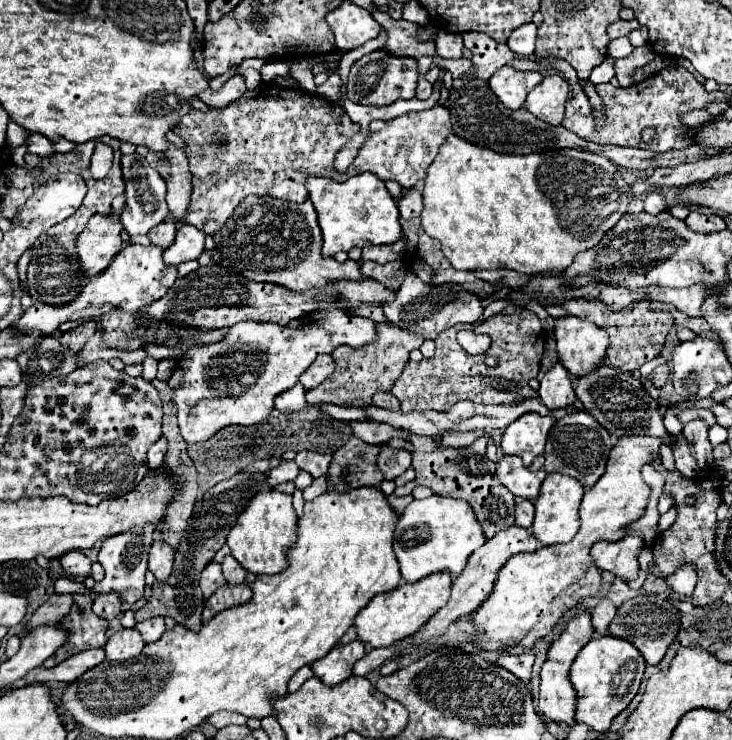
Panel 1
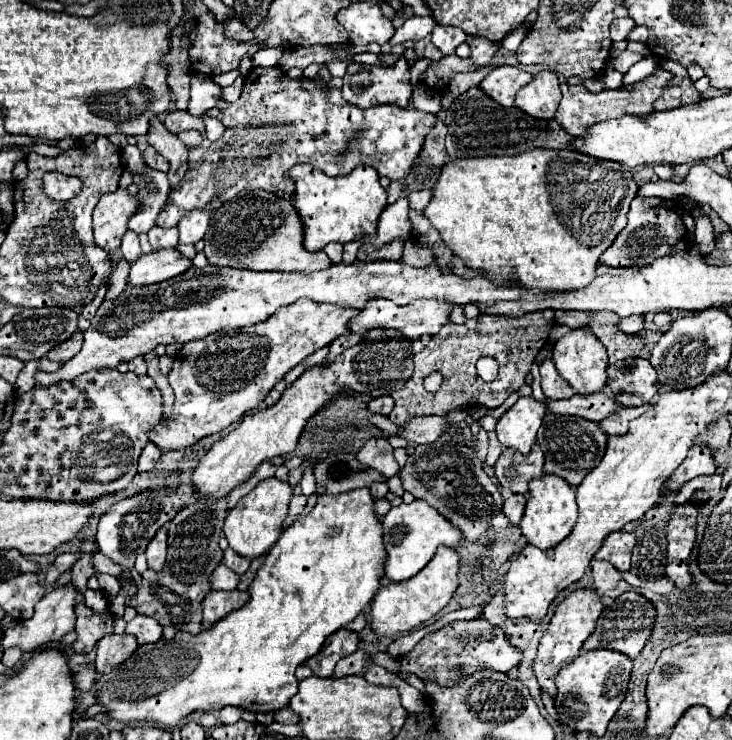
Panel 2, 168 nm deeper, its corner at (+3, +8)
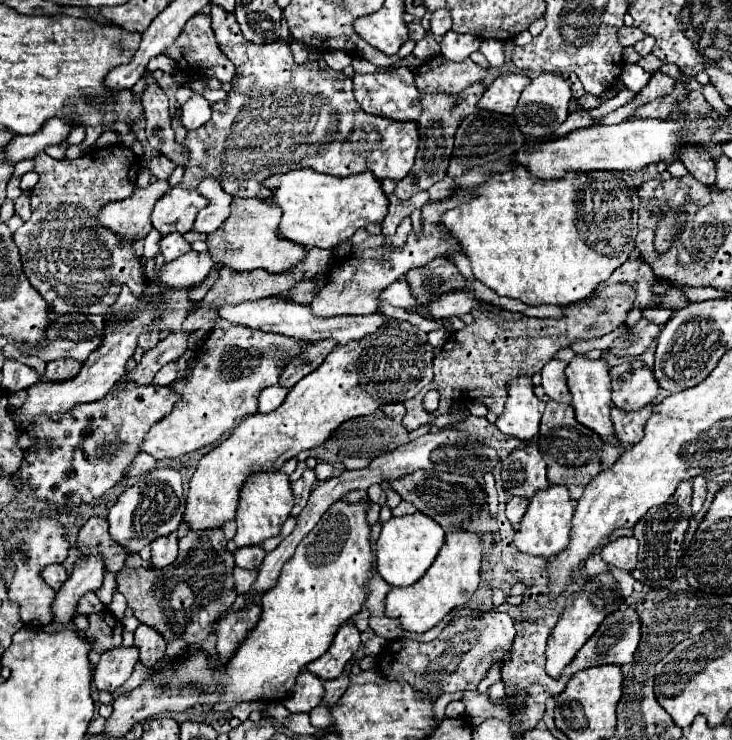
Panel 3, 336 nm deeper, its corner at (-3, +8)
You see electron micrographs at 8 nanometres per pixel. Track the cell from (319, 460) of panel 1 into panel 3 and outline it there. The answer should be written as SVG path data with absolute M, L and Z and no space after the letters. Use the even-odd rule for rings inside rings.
M307 468L307 470L303 472L303 476L301 476L297 482L291 484L293 494L295 494L295 506L293 506L293 510L291 510L291 516L297 516L297 514L305 508L307 498L309 498L309 492L311 492L311 486L313 486L315 482L317 482L315 472Z

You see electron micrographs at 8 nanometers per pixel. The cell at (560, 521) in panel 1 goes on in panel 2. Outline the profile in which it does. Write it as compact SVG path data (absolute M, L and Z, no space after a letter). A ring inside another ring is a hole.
M545 474L541 478L531 480L529 494L527 494L527 506L525 514L521 518L521 534L525 540L541 550L555 548L575 526L577 520L577 504L575 504L575 488L571 488L565 480L559 480L559 476Z

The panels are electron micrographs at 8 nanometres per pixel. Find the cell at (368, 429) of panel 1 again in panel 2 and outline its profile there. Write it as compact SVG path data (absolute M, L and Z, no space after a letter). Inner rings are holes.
M421 416L409 420L409 424L403 426L401 438L415 444L433 444L447 430L447 426L449 422L443 416Z

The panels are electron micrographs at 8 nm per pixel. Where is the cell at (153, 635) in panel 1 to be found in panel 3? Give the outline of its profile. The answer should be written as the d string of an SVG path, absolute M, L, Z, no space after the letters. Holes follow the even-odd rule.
M139 624L139 628L135 630L135 642L139 648L139 662L143 666L155 666L163 654L165 654L165 640L161 634L157 634L157 630L149 628L147 624Z

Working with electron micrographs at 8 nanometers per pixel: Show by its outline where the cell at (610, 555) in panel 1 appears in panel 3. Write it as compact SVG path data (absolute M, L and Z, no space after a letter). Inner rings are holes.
M621 536L621 538L613 540L607 546L603 546L601 558L609 566L617 566L617 568L631 572L637 564L637 540L633 540L633 536L629 536L629 538Z

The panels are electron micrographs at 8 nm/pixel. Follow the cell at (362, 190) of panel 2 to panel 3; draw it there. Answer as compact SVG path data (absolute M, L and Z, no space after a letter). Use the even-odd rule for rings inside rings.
M293 170L267 178L265 186L275 188L273 202L283 210L279 236L311 248L335 248L337 244L351 240L359 228L381 224L389 206L381 180L377 180L369 170L345 178L319 174L315 170Z

